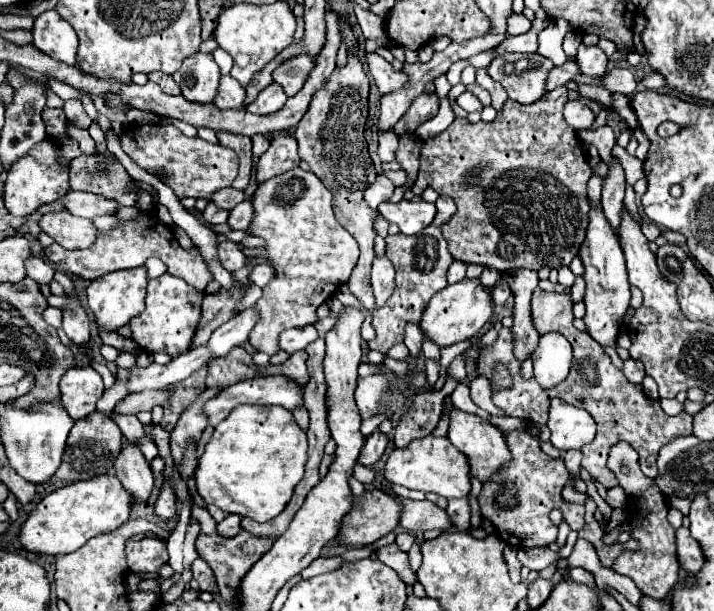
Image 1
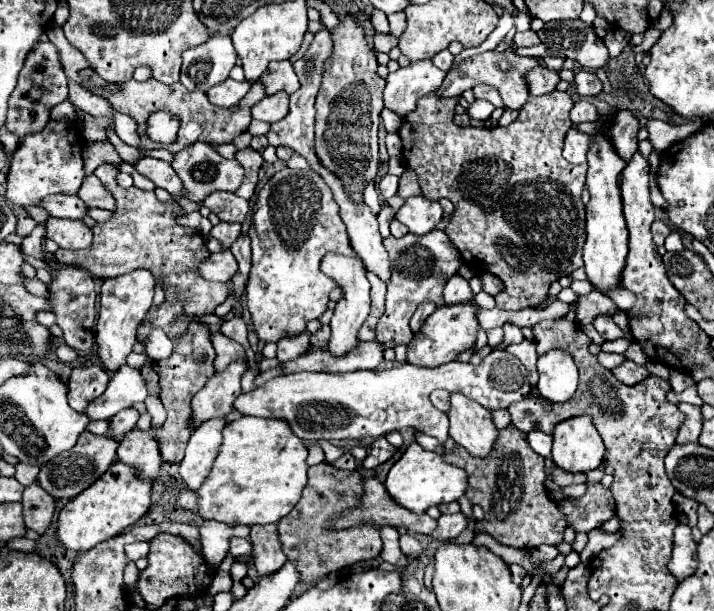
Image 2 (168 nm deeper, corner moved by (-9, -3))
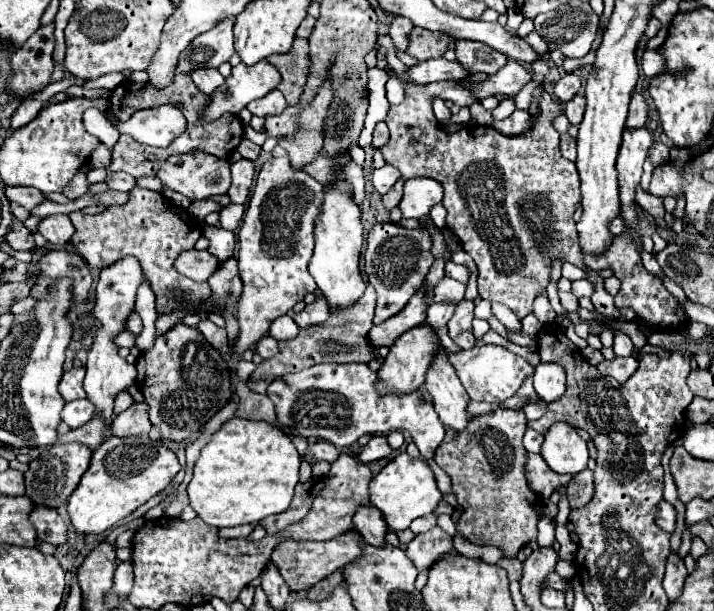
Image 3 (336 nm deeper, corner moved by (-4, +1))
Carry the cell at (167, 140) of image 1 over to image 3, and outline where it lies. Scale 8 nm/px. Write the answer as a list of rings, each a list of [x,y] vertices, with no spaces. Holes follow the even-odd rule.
[[[191,150],[187,154],[177,154],[177,156],[169,156],[163,166],[157,170],[157,176],[163,184],[167,184],[169,188],[173,188],[175,192],[181,192],[183,196],[187,196],[189,200],[205,200],[207,196],[213,194],[225,194],[231,186],[231,170],[229,170],[229,162],[215,158],[203,150]]]

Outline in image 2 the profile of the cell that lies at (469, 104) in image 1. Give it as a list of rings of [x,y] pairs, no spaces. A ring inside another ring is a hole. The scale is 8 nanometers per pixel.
[[[476,100],[470,108],[468,108],[468,116],[474,120],[488,120],[490,114],[494,112],[494,106],[486,100]]]

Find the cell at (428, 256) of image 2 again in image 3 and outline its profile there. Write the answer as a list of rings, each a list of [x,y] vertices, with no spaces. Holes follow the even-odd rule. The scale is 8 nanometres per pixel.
[[[391,222],[375,224],[367,238],[367,252],[365,252],[365,274],[367,280],[377,290],[377,308],[375,308],[375,324],[385,322],[387,318],[399,314],[411,296],[423,286],[423,280],[433,266],[435,258],[431,254],[431,234],[427,228],[405,230]]]

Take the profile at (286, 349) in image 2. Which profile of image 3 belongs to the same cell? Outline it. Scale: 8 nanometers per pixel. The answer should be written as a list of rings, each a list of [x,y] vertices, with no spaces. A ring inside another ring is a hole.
[[[265,336],[263,340],[257,342],[257,352],[263,356],[263,358],[271,358],[279,352],[279,346],[277,346],[277,340],[271,338],[271,336]]]

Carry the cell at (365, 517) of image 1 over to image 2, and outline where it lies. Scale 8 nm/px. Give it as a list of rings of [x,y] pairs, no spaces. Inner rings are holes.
[[[326,462],[308,468],[308,484],[302,492],[300,502],[288,516],[284,516],[284,520],[278,520],[280,544],[284,548],[286,558],[296,562],[296,568],[300,572],[300,582],[314,584],[322,576],[328,576],[330,572],[342,570],[362,560],[372,560],[380,554],[382,540],[376,526],[360,526],[338,532],[326,530],[326,524],[330,520],[334,520],[346,508],[354,508],[360,502],[362,498],[360,492],[362,492],[360,472],[336,470]]]

